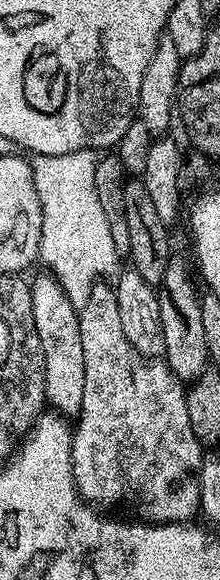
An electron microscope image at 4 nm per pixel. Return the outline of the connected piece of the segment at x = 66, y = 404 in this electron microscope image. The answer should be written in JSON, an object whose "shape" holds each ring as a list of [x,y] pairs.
{"shape":[[[43,274],[29,281],[32,294],[32,318],[44,350],[44,386],[47,405],[63,418],[76,418],[84,402],[84,346],[80,342],[79,309],[64,294],[54,276]]]}

